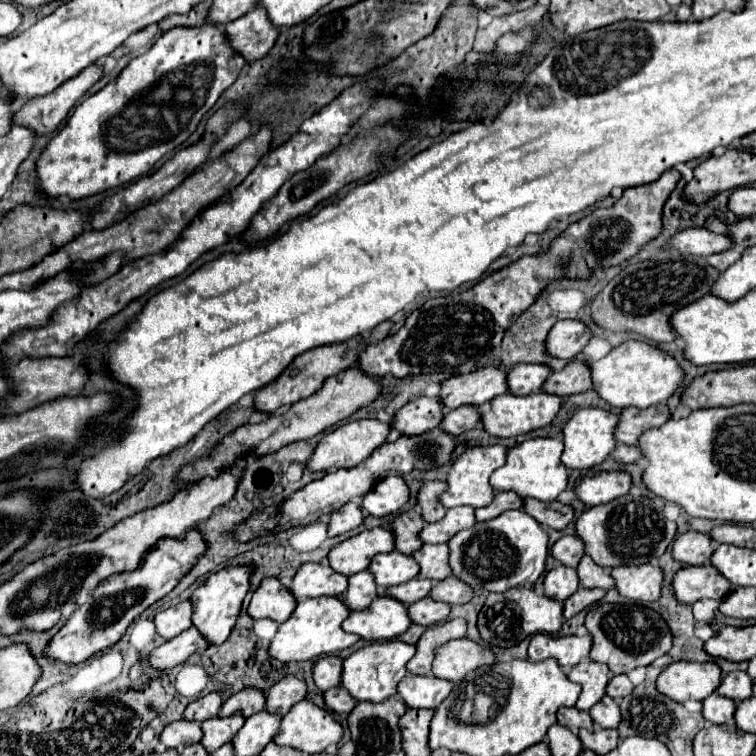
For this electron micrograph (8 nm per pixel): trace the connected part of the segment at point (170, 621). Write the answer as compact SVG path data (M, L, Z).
M187 600L179 602L173 608L167 608L167 610L159 612L159 614L155 614L153 624L157 628L157 634L161 638L165 638L165 640L169 636L181 634L183 630L187 630L191 626L191 614L193 614L193 608L191 608L191 604Z

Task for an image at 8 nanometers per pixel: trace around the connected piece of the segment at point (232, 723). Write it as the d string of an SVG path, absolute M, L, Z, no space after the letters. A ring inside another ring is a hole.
M233 714L229 718L211 718L211 720L201 722L201 730L203 730L201 744L203 744L203 748L211 754L217 748L221 748L223 744L231 742L231 738L241 730L243 722L245 720L241 714Z

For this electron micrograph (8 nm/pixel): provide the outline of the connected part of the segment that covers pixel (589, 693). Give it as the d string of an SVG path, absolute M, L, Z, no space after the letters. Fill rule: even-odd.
M581 660L575 668L567 672L567 678L583 688L575 708L589 710L605 696L605 686L609 682L609 668L593 660Z

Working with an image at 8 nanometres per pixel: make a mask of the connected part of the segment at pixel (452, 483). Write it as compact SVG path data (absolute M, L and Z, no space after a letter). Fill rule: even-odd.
M501 444L495 446L475 446L475 448L467 448L461 456L457 456L451 464L449 464L449 472L447 472L447 490L437 498L445 508L453 508L453 506L473 506L473 508L481 508L491 504L495 490L489 484L489 476L505 464L505 456L507 456L507 448Z

